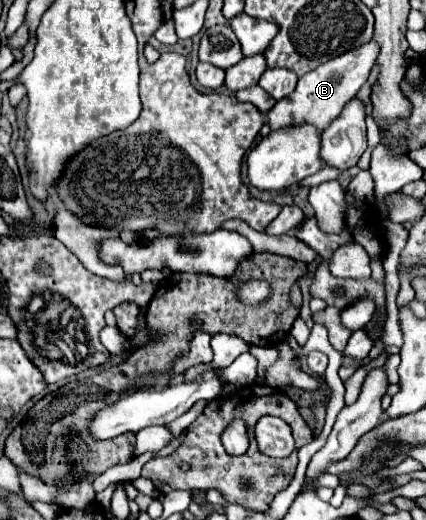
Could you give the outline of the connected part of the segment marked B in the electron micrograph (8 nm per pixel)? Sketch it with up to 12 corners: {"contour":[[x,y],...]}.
{"contour":[[352,48],[298,80],[268,112],[272,130],[326,130],[378,60]]}

